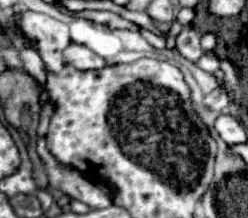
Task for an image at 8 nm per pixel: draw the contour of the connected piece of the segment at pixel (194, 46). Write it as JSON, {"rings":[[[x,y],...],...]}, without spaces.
{"rings":[[[186,25],[182,29],[182,33],[176,37],[176,51],[182,53],[182,57],[186,57],[190,61],[196,61],[204,53],[200,47],[200,37],[190,25]]]}

